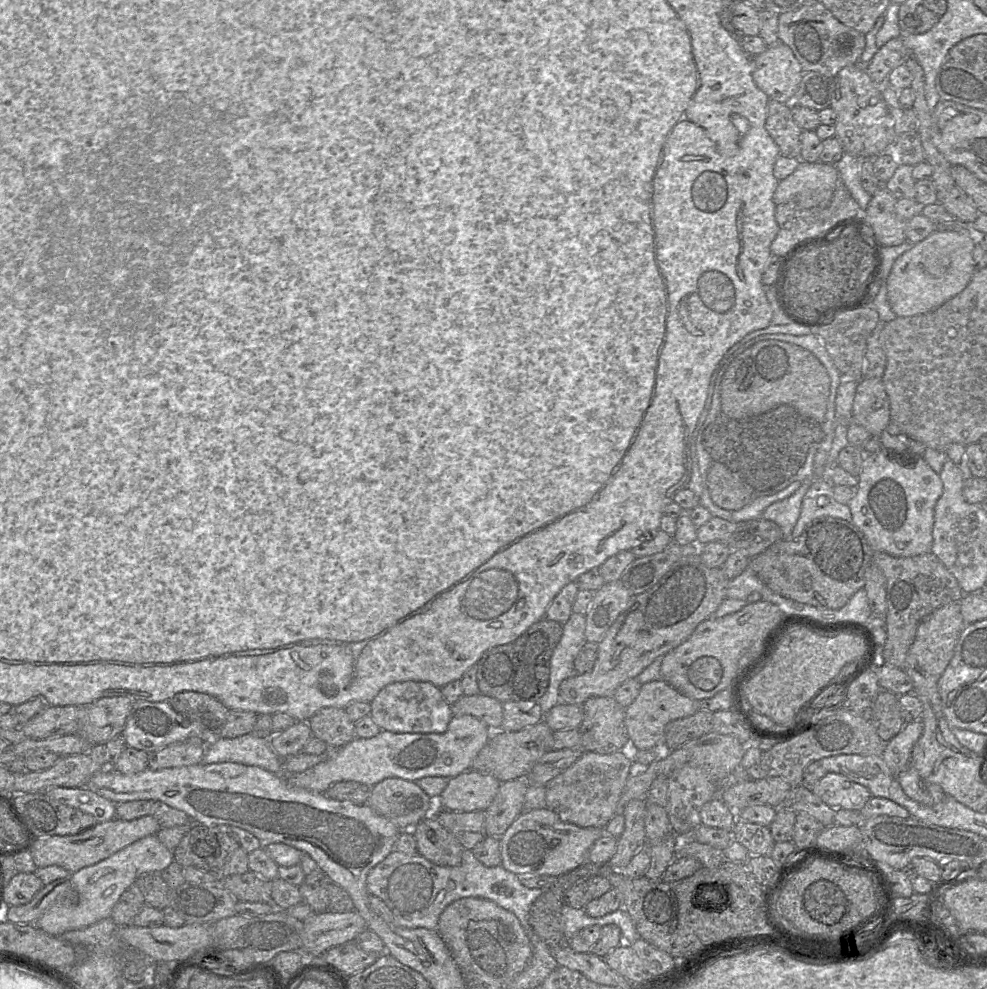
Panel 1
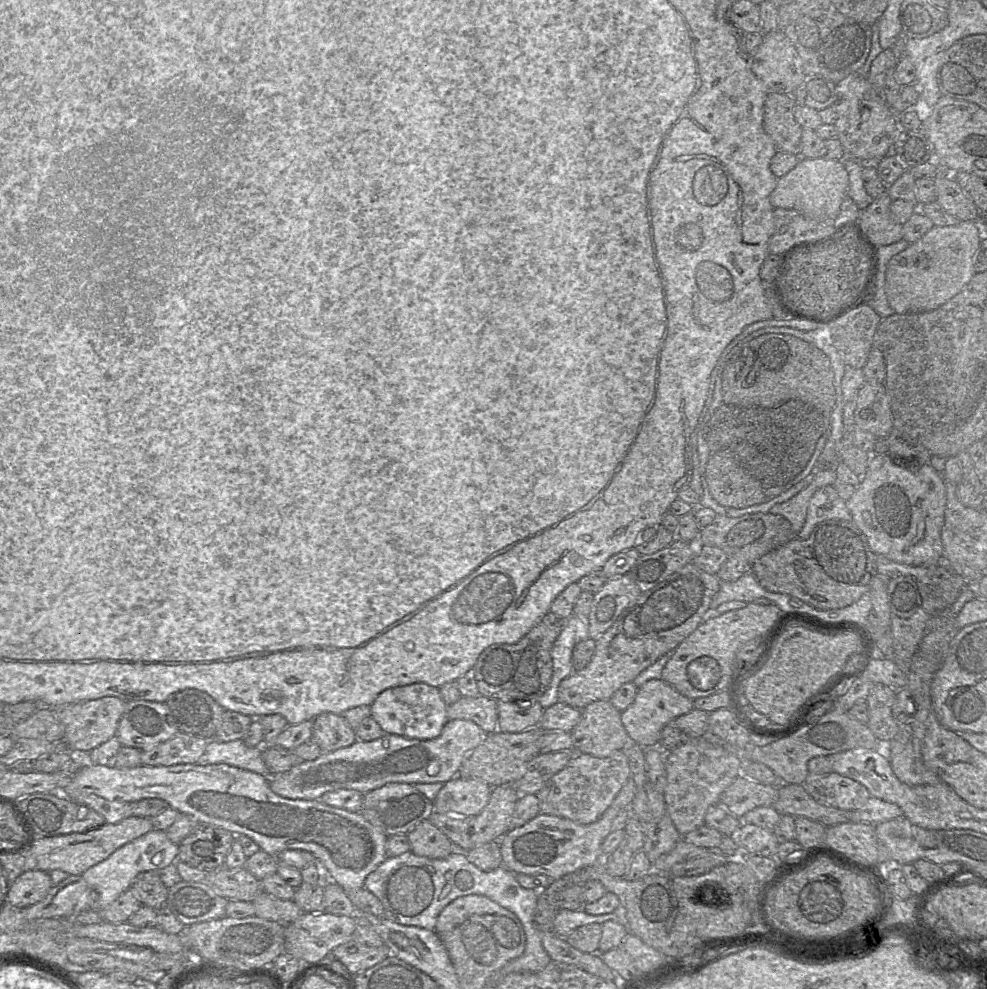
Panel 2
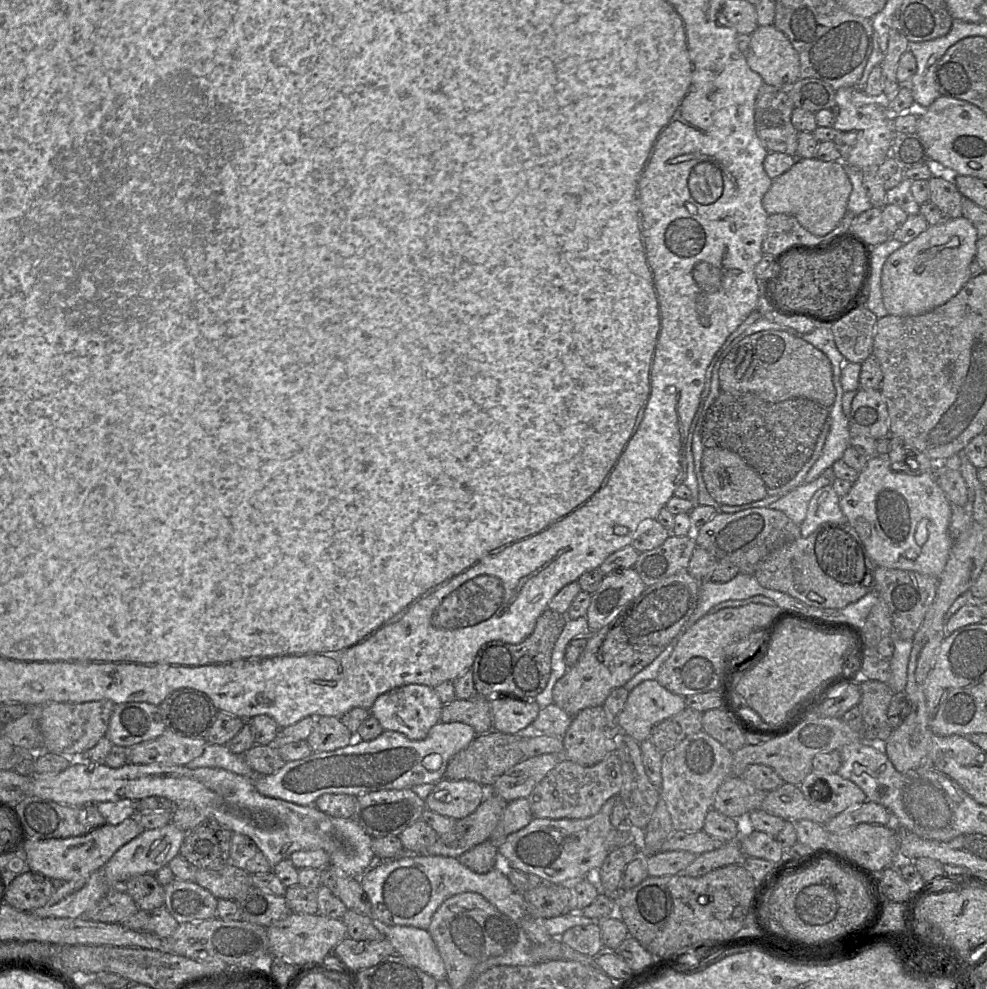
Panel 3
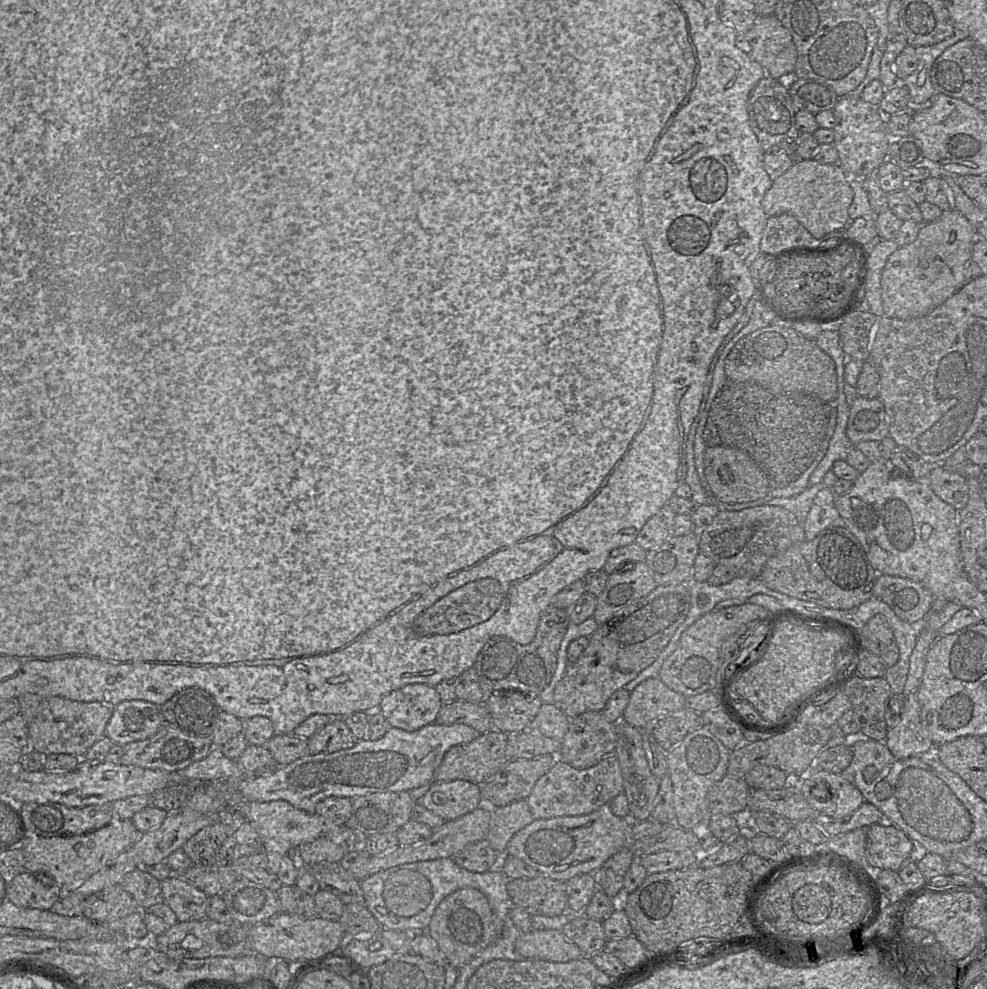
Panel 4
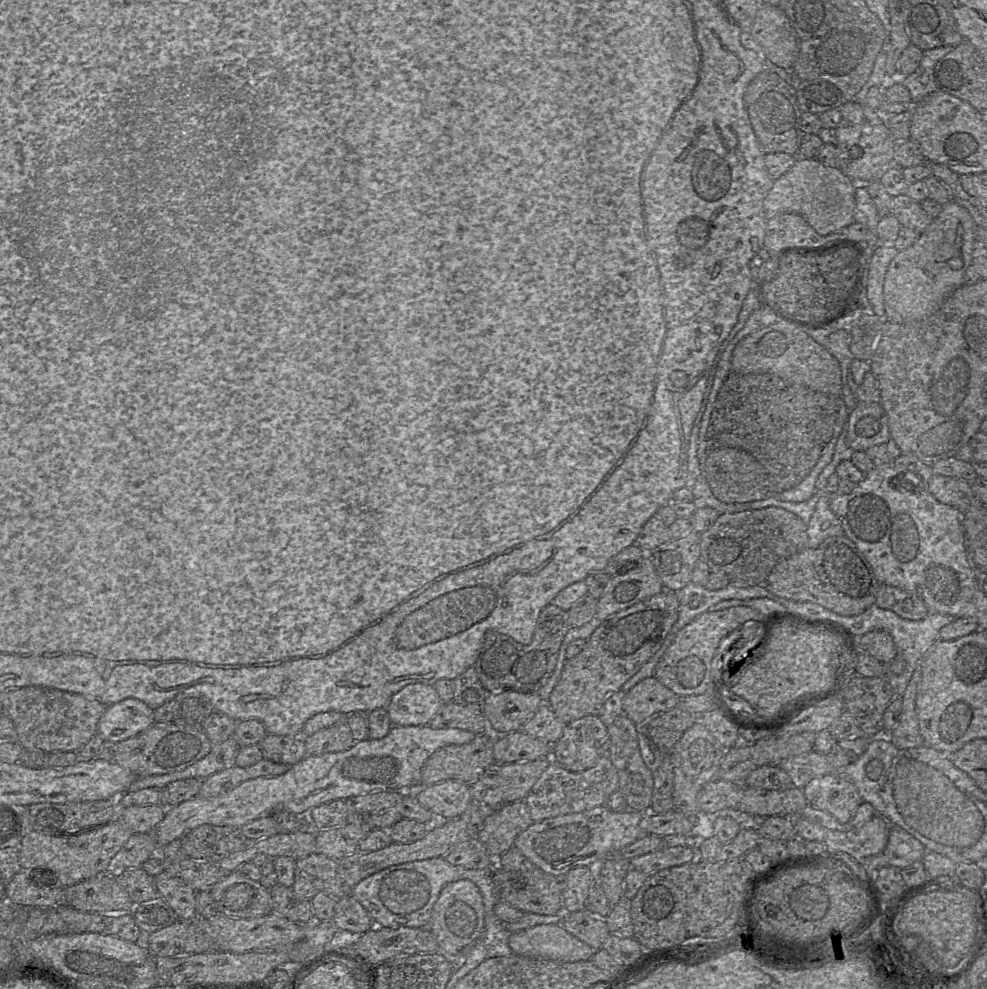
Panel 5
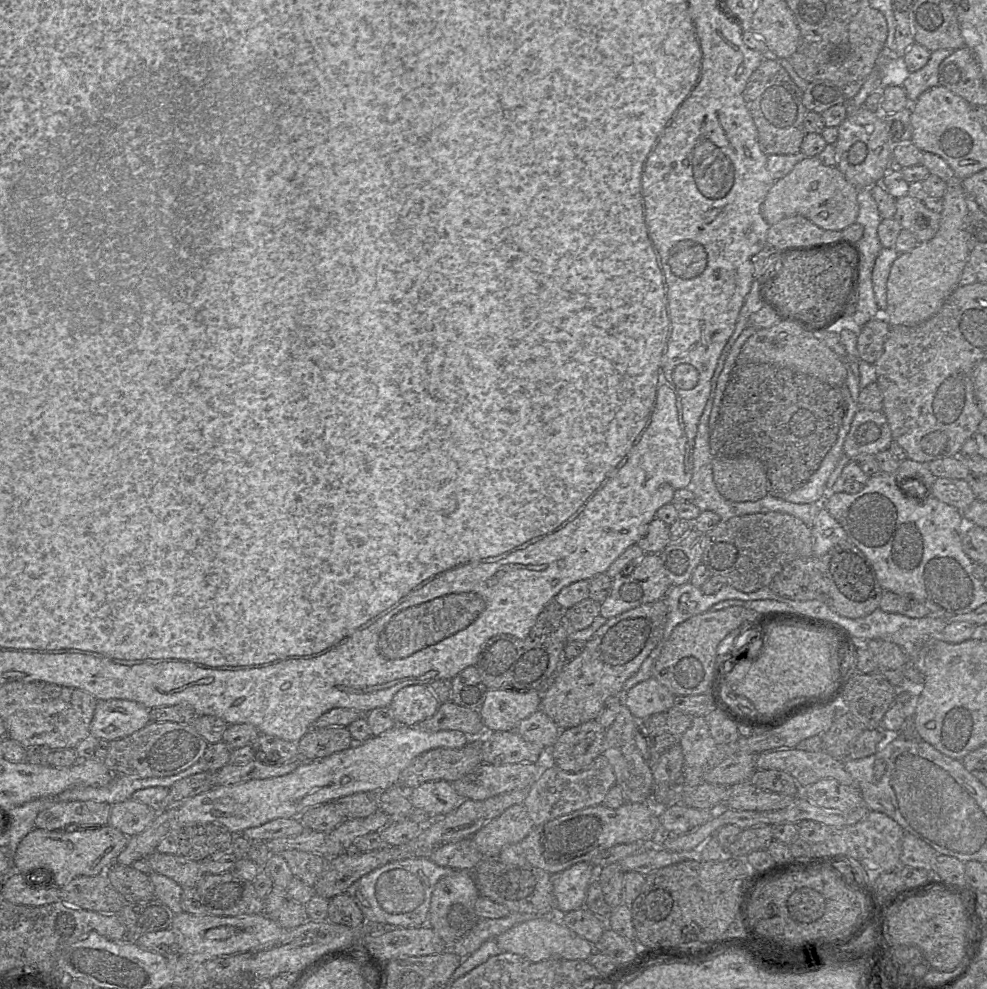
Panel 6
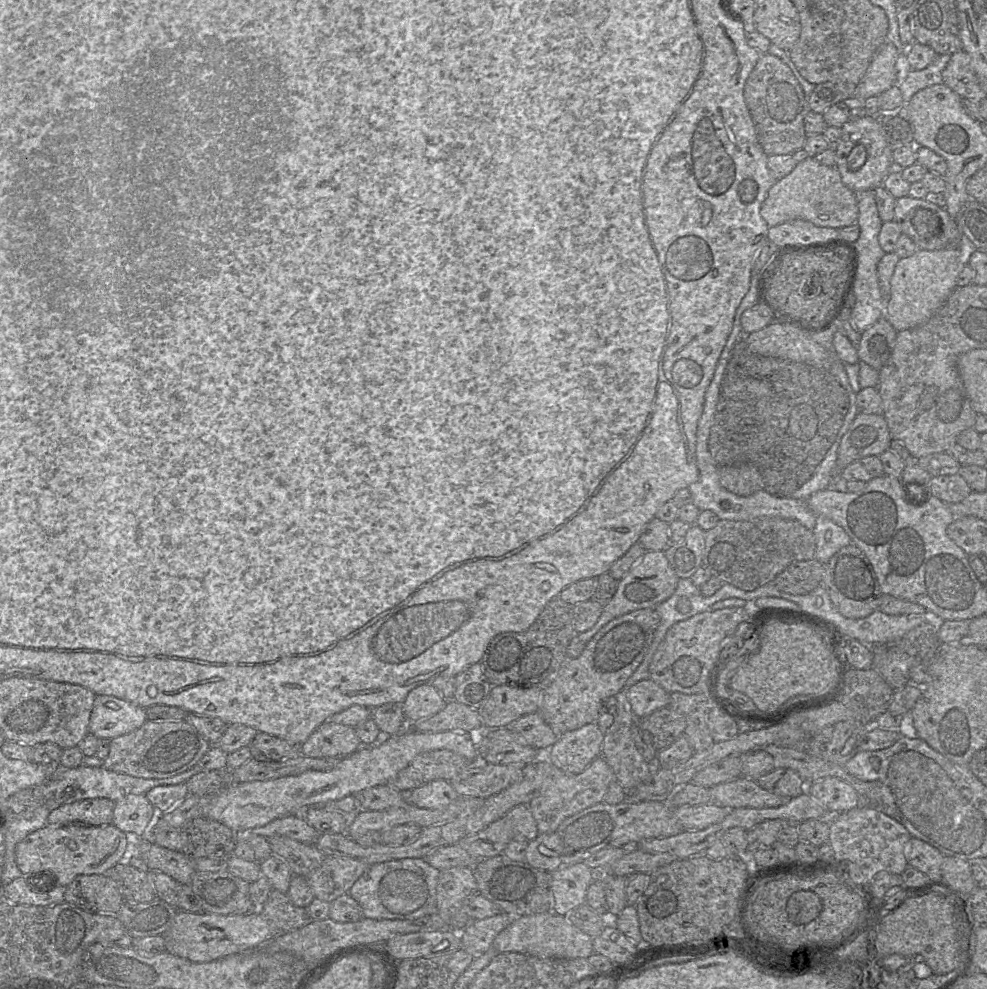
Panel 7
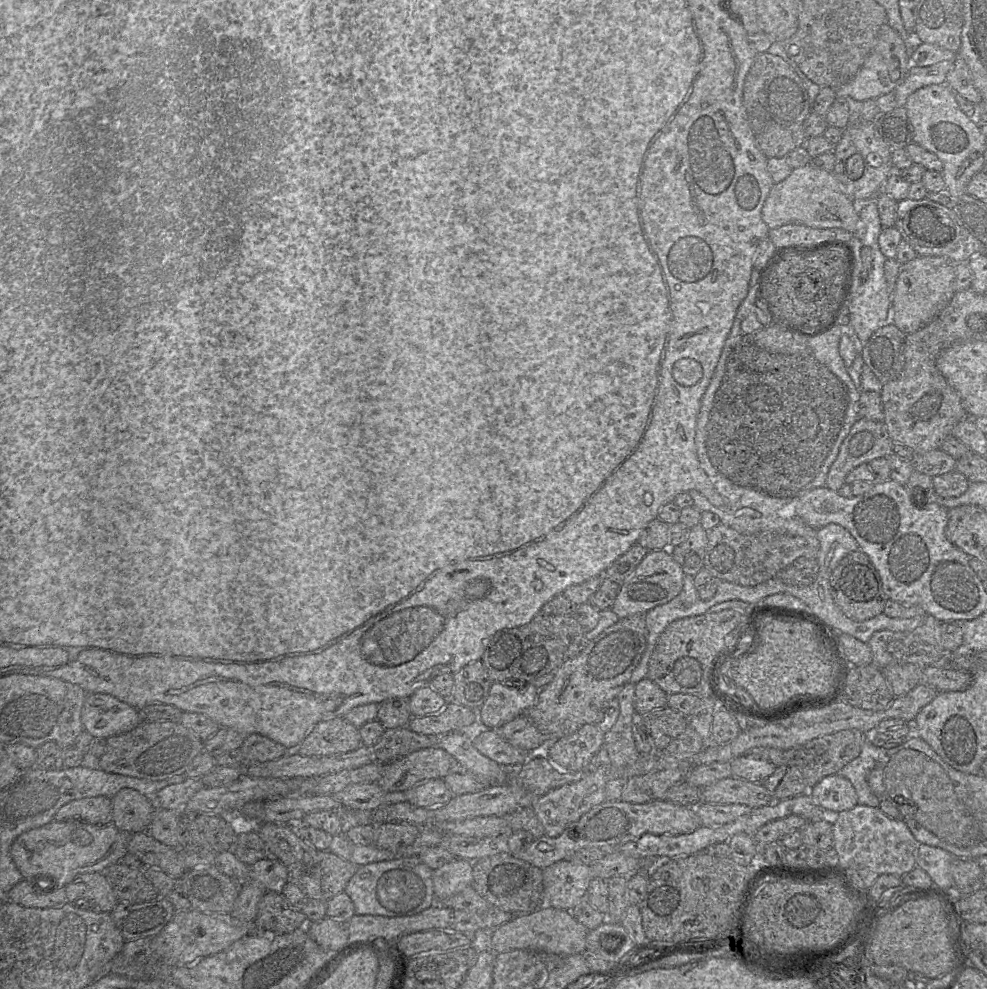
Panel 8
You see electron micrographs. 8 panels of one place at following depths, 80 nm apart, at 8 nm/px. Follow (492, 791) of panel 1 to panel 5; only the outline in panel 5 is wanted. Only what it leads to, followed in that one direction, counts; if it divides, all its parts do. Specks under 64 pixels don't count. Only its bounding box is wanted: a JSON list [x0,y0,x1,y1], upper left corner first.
[417,780,473,820]

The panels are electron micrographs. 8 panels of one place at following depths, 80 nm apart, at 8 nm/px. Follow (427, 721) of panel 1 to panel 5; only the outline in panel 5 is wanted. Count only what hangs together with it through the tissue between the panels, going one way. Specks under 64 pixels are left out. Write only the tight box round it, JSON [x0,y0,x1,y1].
[386,683,444,726]

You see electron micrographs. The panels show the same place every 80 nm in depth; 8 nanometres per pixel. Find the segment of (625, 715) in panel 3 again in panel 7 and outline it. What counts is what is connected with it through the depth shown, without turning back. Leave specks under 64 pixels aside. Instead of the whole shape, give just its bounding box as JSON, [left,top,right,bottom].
[625,677,670,718]

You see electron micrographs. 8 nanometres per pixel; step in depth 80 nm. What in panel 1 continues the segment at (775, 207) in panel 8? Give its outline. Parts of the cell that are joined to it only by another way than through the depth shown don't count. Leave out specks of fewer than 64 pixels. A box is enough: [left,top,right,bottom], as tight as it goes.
[774,161,839,208]

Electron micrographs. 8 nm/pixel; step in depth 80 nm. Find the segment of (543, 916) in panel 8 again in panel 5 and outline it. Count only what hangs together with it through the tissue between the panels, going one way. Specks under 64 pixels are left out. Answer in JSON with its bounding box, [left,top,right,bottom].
[509,924,597,961]

